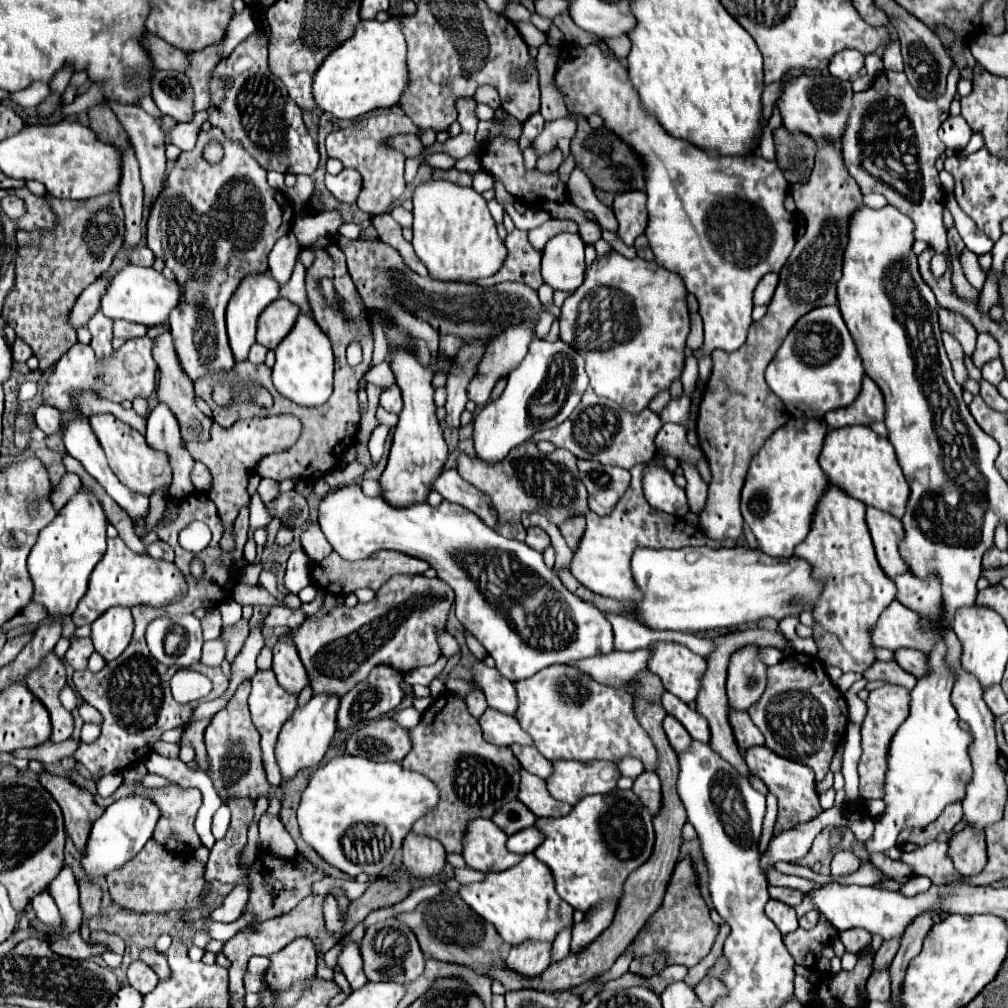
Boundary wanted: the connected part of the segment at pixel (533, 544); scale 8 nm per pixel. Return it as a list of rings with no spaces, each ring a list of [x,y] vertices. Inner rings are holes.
[[[531,527],[531,529],[527,529],[527,539],[525,539],[525,543],[527,543],[531,549],[539,551],[539,553],[543,553],[543,551],[551,545],[547,533],[545,533],[543,529],[539,529],[539,527]]]

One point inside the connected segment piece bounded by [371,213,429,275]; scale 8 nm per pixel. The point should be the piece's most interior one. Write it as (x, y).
(389, 232)

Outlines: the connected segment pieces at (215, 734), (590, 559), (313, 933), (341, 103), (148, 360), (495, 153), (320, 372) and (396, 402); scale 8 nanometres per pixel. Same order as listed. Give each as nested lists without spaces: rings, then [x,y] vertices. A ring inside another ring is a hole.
[[[245,679],[233,699],[223,707],[209,727],[205,729],[205,747],[207,751],[215,751],[215,757],[209,757],[209,771],[207,775],[211,777],[219,797],[223,801],[229,799],[253,799],[257,801],[259,797],[277,797],[283,801],[283,791],[281,787],[271,787],[265,779],[263,771],[263,761],[261,761],[261,749],[259,749],[259,733],[251,721],[249,707],[247,707],[247,697],[251,693],[251,681]]]
[[[635,465],[631,469],[631,485],[625,491],[625,495],[619,499],[611,515],[599,517],[597,513],[587,513],[587,529],[583,539],[579,541],[577,551],[573,553],[571,561],[571,573],[575,579],[585,585],[589,591],[611,597],[617,601],[641,601],[643,593],[639,593],[639,587],[635,585],[635,579],[631,575],[631,557],[633,551],[639,547],[651,547],[651,549],[681,549],[681,547],[735,547],[739,541],[715,541],[707,537],[699,525],[691,525],[685,519],[679,519],[675,515],[663,513],[653,509],[647,499],[643,497],[643,469],[645,465]]]
[[[309,895],[305,897],[295,909],[291,909],[291,913],[283,913],[279,917],[273,917],[273,919],[267,919],[267,921],[261,921],[255,925],[255,929],[251,927],[245,927],[243,931],[235,933],[229,941],[223,943],[223,949],[221,953],[231,961],[229,971],[229,992],[235,999],[240,999],[245,995],[245,987],[243,983],[243,976],[245,973],[245,967],[247,967],[247,959],[251,955],[273,955],[277,951],[281,951],[285,945],[289,945],[295,937],[309,937],[313,939],[315,947],[319,951],[329,951],[337,939],[331,937],[327,931],[325,931],[325,921],[323,921],[323,897],[315,897],[315,895]]]
[[[403,13],[389,21],[361,21],[355,35],[335,49],[319,67],[313,81],[313,97],[321,111],[333,113],[337,119],[355,119],[373,109],[393,107],[407,89],[407,43],[401,31]]]
[[[139,337],[125,341],[113,357],[107,361],[99,361],[89,345],[77,343],[61,357],[61,361],[55,365],[51,377],[47,379],[43,387],[43,403],[51,405],[59,411],[65,413],[79,413],[79,403],[73,397],[75,391],[91,389],[99,399],[107,399],[113,403],[121,403],[123,399],[133,401],[135,397],[149,397],[155,391],[155,375],[157,375],[157,365],[151,355],[153,349],[153,339],[151,337]]]
[[[493,139],[485,145],[481,145],[481,165],[491,171],[493,175],[497,175],[501,179],[501,183],[505,185],[505,189],[517,199],[521,201],[525,207],[529,209],[541,209],[551,213],[551,217],[555,219],[573,219],[579,225],[579,235],[587,245],[593,245],[599,237],[601,237],[601,227],[597,223],[591,223],[585,219],[583,211],[577,209],[567,197],[565,197],[565,185],[559,181],[557,173],[551,175],[543,175],[537,169],[527,171],[523,165],[523,155],[519,151],[517,141],[511,139]]]
[[[303,313],[297,317],[289,335],[277,345],[275,357],[277,361],[273,365],[273,385],[283,397],[305,407],[323,405],[331,397],[335,369],[334,355],[331,343],[327,341],[327,337],[323,337],[323,331],[315,321],[311,321],[311,317]]]
[[[395,385],[395,387],[391,387],[389,391],[381,393],[381,405],[383,405],[387,411],[395,411],[395,413],[399,413],[399,411],[401,411],[403,401],[401,401],[401,391],[399,391],[399,387],[397,387],[397,385]]]

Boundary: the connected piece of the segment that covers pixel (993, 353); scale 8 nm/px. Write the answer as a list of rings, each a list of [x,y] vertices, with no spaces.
[[[979,333],[977,337],[977,349],[973,353],[973,363],[975,367],[983,367],[985,361],[991,361],[999,357],[999,343],[989,335],[989,333]]]

